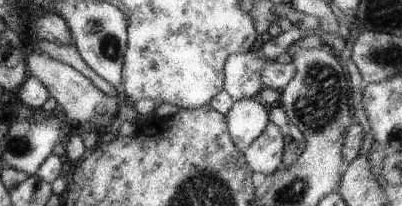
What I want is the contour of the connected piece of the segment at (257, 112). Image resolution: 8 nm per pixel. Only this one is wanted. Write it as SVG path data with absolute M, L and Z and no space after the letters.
M254 98L236 101L225 117L230 138L242 152L268 128L268 111Z

